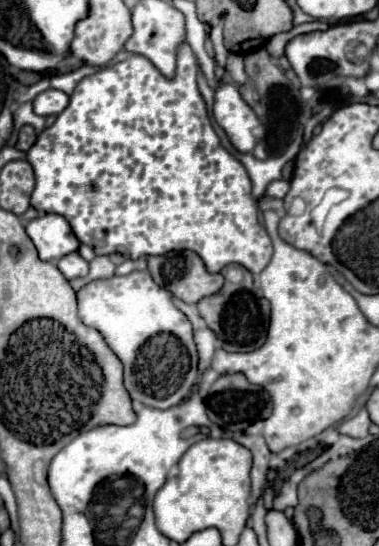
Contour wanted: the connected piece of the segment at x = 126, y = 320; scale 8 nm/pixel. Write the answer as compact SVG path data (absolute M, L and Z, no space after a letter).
M149 272L95 280L77 292L77 300L83 324L99 330L125 366L125 388L133 400L167 410L189 398L201 384L203 374L199 372L193 326L173 304L171 292L155 284Z

